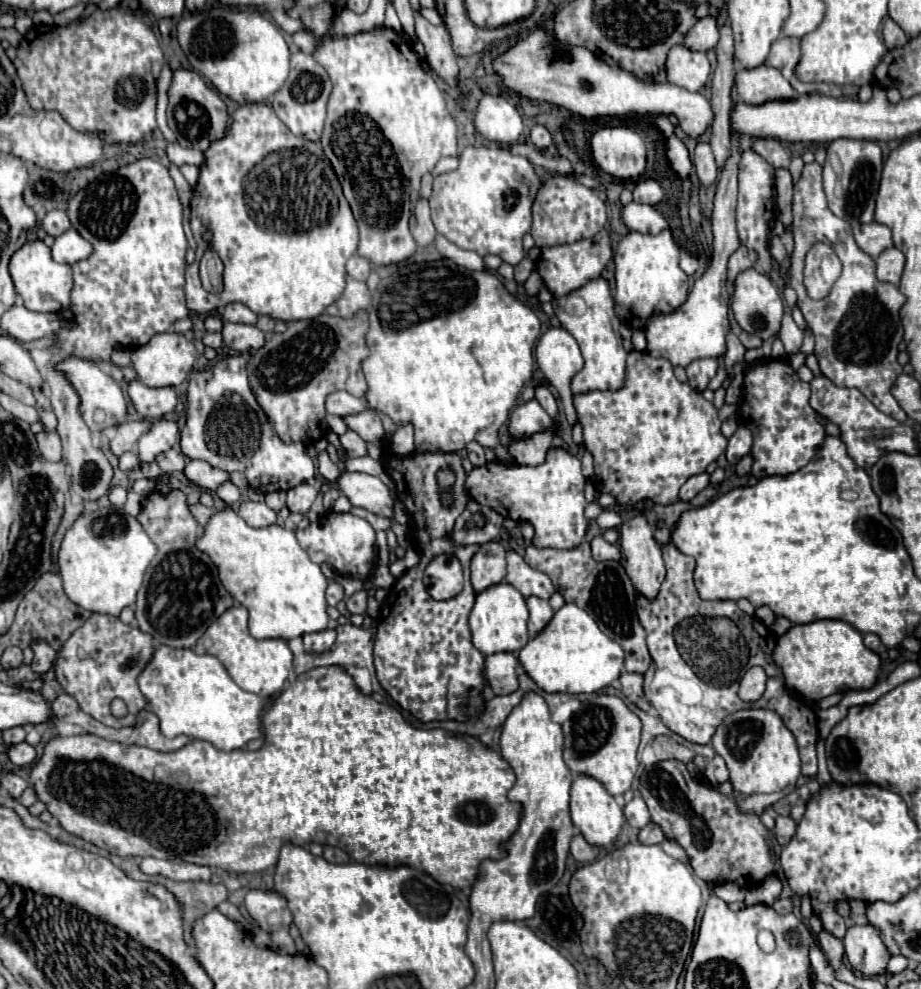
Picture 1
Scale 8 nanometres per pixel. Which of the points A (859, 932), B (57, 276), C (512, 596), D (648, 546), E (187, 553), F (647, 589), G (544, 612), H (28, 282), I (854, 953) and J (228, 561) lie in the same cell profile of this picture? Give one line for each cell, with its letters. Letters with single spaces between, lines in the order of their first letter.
A I
B H
C
D F
E
G
J

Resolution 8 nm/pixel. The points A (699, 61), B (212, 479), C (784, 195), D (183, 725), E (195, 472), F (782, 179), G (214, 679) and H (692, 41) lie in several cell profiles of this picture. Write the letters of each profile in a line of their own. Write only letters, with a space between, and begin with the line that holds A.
A
B E
C F
D G
H

